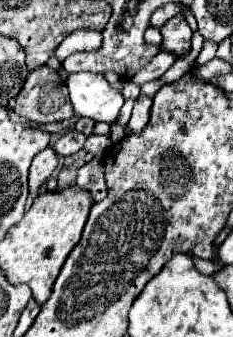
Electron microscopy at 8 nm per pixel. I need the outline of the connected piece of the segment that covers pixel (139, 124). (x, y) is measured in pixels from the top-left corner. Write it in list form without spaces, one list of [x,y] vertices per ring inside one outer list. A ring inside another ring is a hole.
[[[140,95],[136,99],[134,111],[132,111],[132,117],[130,117],[130,123],[128,123],[130,133],[140,133],[146,127],[148,117],[150,117],[150,105],[152,105],[152,99],[146,97],[146,95]]]

